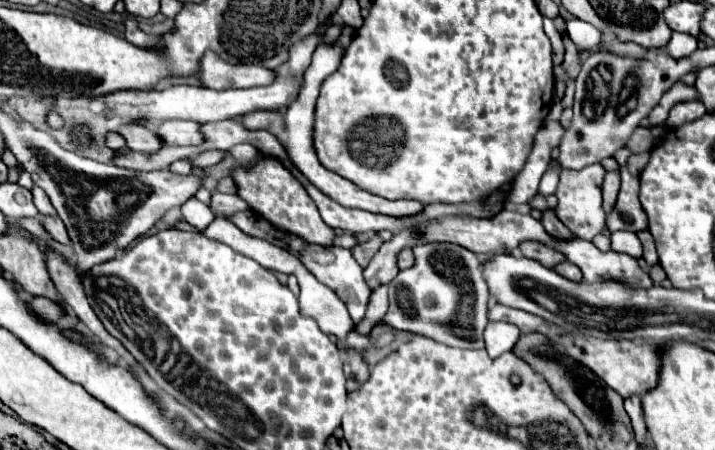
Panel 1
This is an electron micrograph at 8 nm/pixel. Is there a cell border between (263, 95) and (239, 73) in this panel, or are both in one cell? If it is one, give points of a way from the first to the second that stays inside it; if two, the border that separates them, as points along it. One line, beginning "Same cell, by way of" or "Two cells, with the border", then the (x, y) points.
Two cells, with the border (202, 86), (210, 90), (219, 91), (230, 88), (267, 86), (271, 81), (274, 81), (274, 71)

